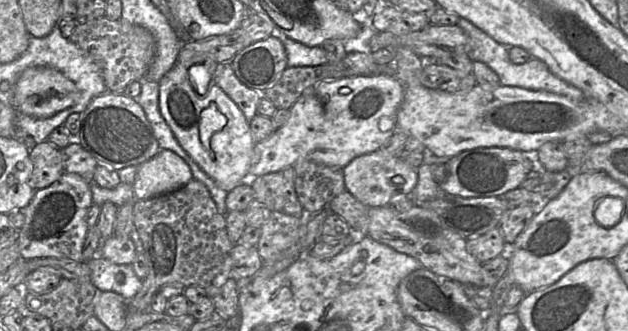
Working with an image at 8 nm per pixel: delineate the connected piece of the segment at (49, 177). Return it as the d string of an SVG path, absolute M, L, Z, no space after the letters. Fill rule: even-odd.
M43 141L30 151L32 163L31 186L44 189L56 182L65 172L63 149Z

